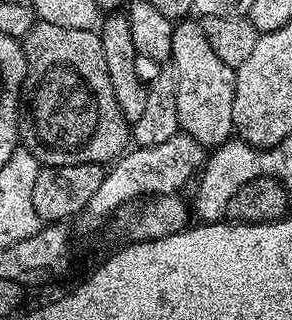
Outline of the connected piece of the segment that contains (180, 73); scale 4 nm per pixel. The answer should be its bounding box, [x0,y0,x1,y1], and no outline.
[170,18,236,150]

